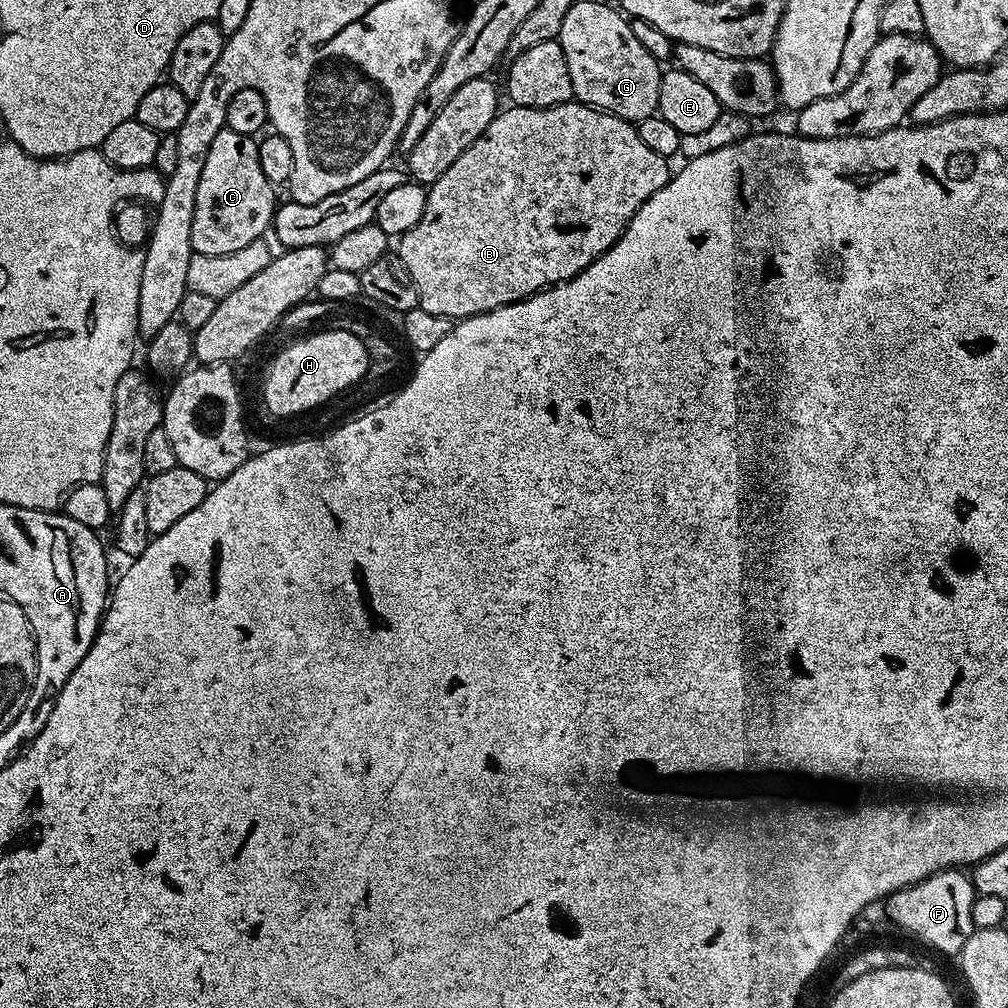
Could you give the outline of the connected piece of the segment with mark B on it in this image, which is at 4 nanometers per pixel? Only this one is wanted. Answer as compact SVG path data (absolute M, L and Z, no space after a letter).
M569 102L559 104L553 108L518 108L508 106L508 109L497 111L496 117L482 130L482 134L465 150L428 188L426 210L422 210L422 218L418 218L418 226L414 226L405 236L399 237L398 255L402 262L406 262L406 270L410 270L410 278L420 295L419 308L430 314L442 314L453 318L477 316L483 312L494 310L498 306L513 304L533 296L543 288L550 288L553 284L560 284L563 280L574 278L584 272L590 262L594 262L624 233L624 228L634 218L634 214L650 197L658 194L662 186L666 186L670 179L668 172L669 161L665 157L654 154L650 146L642 143L638 138L635 127L629 121L611 116L609 112L602 112L599 108L590 108L587 104Z

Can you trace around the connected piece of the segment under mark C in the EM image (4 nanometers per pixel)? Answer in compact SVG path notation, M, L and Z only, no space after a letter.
M227 126L213 135L202 178L198 178L198 202L194 202L194 230L190 230L192 250L198 256L225 256L261 239L272 226L278 207L277 189L262 174L258 143Z

